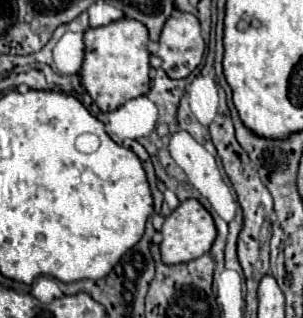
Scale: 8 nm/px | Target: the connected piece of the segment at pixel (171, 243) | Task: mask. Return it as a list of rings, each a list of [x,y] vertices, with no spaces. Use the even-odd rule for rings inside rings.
[[[187,199],[165,219],[161,235],[163,235],[163,241],[159,247],[161,247],[163,263],[177,265],[177,263],[193,261],[195,257],[205,255],[215,241],[217,229],[215,229],[215,223],[213,223],[213,217],[209,215],[209,211],[197,199]]]

